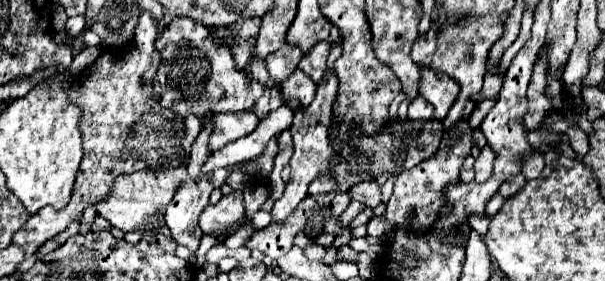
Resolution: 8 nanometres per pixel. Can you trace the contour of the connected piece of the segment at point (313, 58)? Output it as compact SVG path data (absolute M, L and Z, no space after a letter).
M320 41L316 43L298 63L298 69L302 69L308 77L314 79L314 83L318 83L326 71L326 59L330 53L330 43L328 41Z

